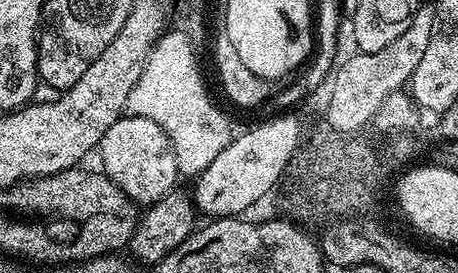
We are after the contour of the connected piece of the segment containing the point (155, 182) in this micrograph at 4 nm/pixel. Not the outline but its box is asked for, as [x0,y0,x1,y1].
[99,115,179,206]

